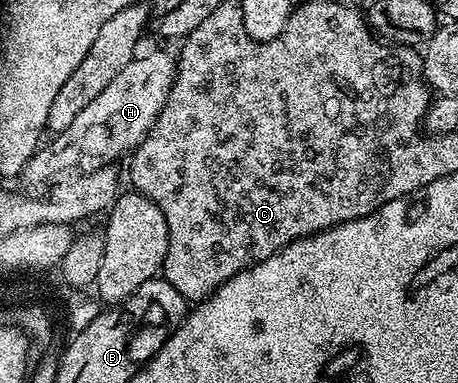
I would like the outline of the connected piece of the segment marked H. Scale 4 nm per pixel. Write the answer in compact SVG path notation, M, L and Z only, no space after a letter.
M155 50L152 54L140 53L132 62L125 64L121 68L121 73L114 78L97 100L92 100L82 112L77 115L77 120L69 124L69 128L62 130L60 134L54 135L51 143L40 145L35 151L35 155L23 168L21 175L22 181L27 181L31 186L39 186L42 182L47 182L50 178L55 178L58 174L63 174L66 170L71 170L78 164L82 158L92 158L95 164L111 164L116 160L114 158L126 159L145 140L145 136L153 128L165 100L175 83L175 68L177 58L174 53L167 50Z

